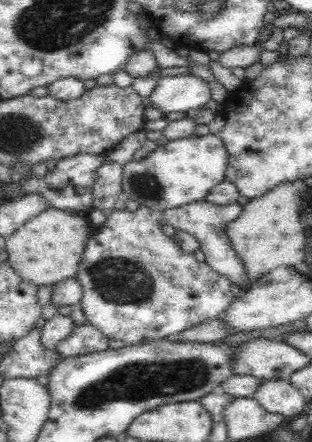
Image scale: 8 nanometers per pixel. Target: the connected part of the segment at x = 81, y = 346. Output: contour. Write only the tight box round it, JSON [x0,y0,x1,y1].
[56,323,109,357]

